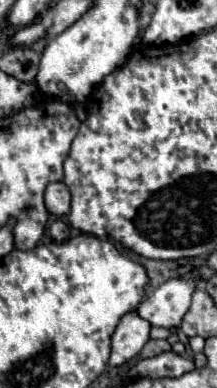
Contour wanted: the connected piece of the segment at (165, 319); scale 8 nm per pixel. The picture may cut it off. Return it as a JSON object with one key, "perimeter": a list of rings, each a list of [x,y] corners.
{"perimeter":[[[169,279],[159,285],[137,309],[139,317],[159,327],[179,327],[183,315],[191,307],[193,291],[197,291],[201,279]]]}

